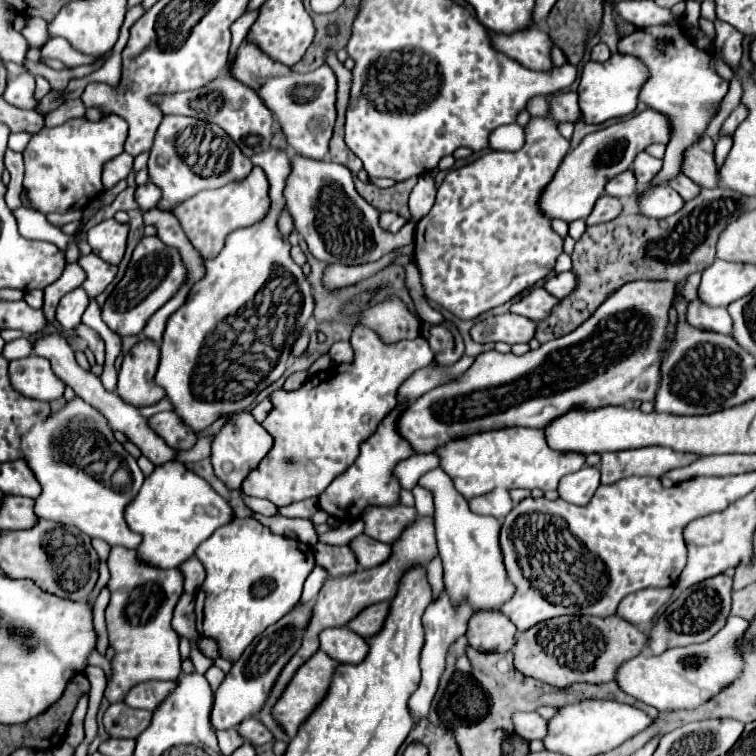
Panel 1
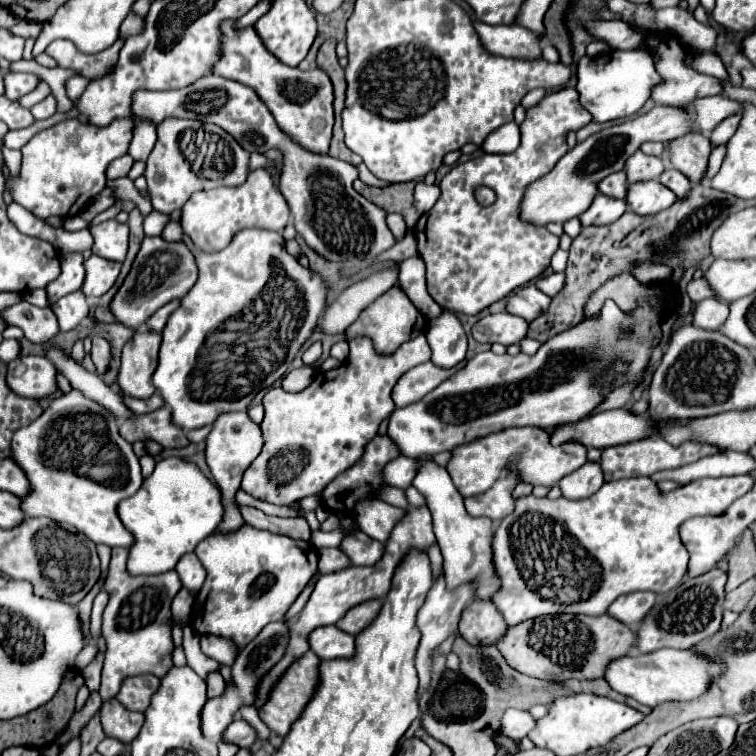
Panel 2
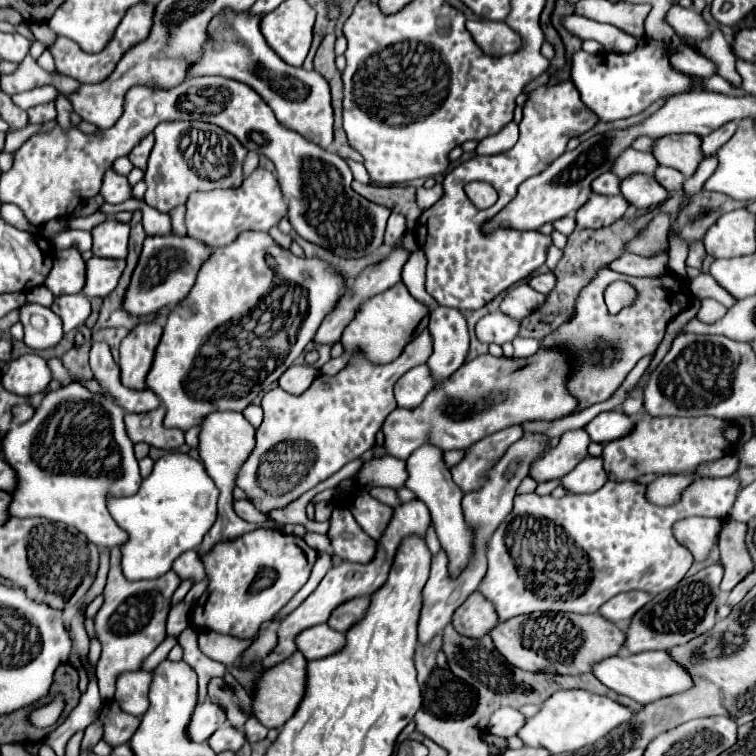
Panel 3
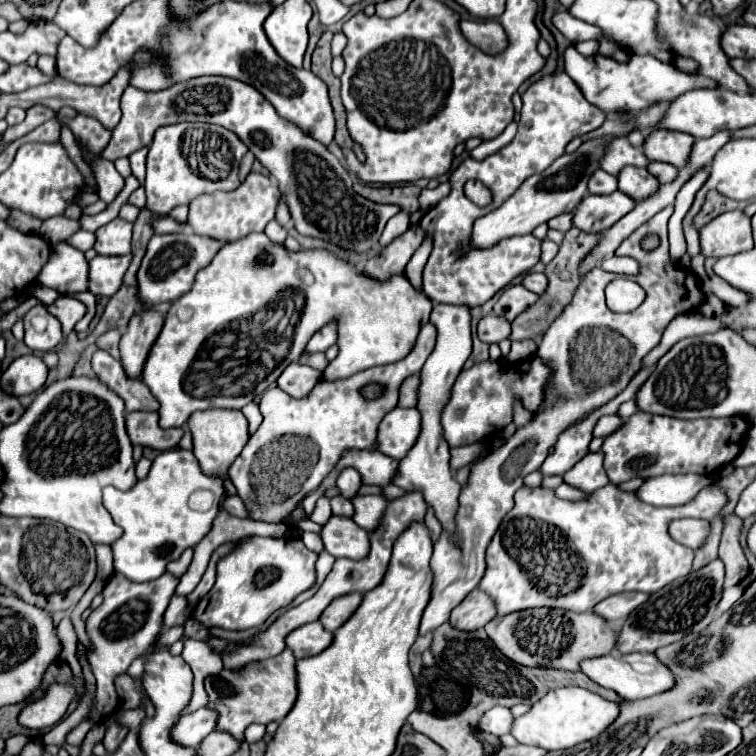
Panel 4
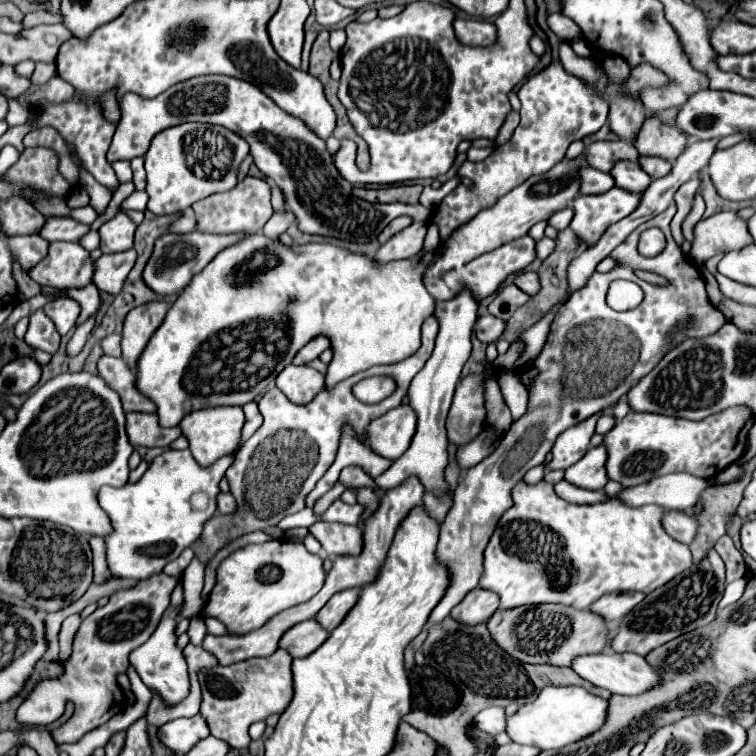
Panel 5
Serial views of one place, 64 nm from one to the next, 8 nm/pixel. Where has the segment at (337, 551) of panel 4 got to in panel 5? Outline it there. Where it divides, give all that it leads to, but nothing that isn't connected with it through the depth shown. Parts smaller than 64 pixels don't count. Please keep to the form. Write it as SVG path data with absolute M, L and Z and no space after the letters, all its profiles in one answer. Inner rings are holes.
M316 522L310 532L320 540L328 556L358 556L362 552L362 528L340 522Z

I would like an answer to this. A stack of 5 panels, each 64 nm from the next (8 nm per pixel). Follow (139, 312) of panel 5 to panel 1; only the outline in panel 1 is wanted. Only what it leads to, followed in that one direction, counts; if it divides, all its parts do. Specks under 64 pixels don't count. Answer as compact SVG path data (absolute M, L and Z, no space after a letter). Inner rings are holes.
M140 340L132 352L124 356L118 372L116 392L126 404L136 408L152 406L160 402L166 392L154 382L158 368L158 344L152 340Z

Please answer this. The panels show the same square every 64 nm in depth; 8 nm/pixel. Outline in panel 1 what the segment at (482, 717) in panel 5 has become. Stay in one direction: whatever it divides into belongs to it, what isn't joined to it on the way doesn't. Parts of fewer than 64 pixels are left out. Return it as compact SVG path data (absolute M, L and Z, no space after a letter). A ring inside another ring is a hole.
M516 712L514 720L516 734L526 740L542 740L544 732L548 732L548 720L538 712Z

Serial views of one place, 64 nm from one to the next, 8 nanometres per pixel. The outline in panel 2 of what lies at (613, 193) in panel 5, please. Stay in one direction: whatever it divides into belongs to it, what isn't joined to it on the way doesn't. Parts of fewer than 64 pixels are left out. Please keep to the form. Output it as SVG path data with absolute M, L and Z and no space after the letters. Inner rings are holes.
M598 194L592 202L592 206L588 208L588 212L584 212L580 216L582 226L604 226L604 224L612 224L614 220L618 220L626 210L626 202L624 200L616 200L616 198L608 198L604 194Z

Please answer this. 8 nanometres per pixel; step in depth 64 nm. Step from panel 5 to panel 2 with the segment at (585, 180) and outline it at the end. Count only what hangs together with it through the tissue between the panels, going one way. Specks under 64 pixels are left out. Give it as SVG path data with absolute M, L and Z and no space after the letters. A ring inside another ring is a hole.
M616 172L606 176L600 184L598 184L600 192L610 196L610 198L626 198L628 194L628 178L624 176L624 172Z

